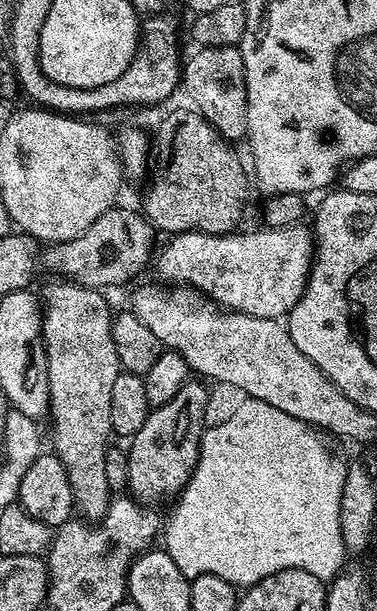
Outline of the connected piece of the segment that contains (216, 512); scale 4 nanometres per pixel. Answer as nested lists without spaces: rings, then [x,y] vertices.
[[[245,397],[243,401],[244,403],[229,416],[228,423],[221,428],[216,443],[205,441],[201,445],[200,459],[196,469],[192,471],[192,479],[184,485],[184,491],[175,499],[176,511],[173,512],[172,519],[169,522],[167,519],[166,529],[162,534],[162,542],[163,538],[165,542],[163,545],[174,560],[174,564],[178,564],[178,568],[189,580],[203,574],[213,574],[226,580],[231,586],[247,588],[266,580],[266,576],[274,576],[274,572],[282,572],[290,568],[305,570],[322,580],[335,578],[346,566],[344,533],[340,527],[340,501],[342,500],[342,486],[348,475],[349,467],[344,466],[343,460],[338,455],[328,451],[327,444],[318,436],[320,434],[308,423],[295,419],[294,416],[287,415],[286,412],[279,411],[274,405],[264,403],[260,399]]]

